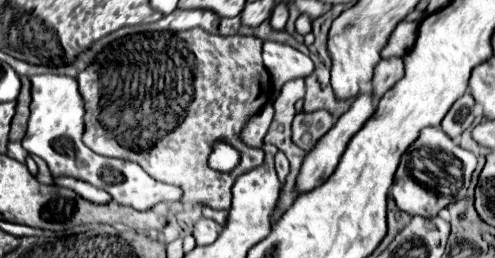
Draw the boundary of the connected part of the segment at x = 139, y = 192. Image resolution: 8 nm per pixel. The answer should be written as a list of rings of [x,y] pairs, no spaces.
[[[38,74],[30,76],[32,80],[32,116],[28,122],[28,132],[22,140],[26,152],[40,156],[54,178],[70,176],[94,184],[96,188],[106,190],[118,204],[130,206],[134,210],[148,210],[158,202],[174,202],[182,198],[182,188],[156,182],[146,174],[140,164],[132,160],[106,158],[82,142],[84,132],[84,102],[78,92],[78,82],[72,76],[64,74]]]

